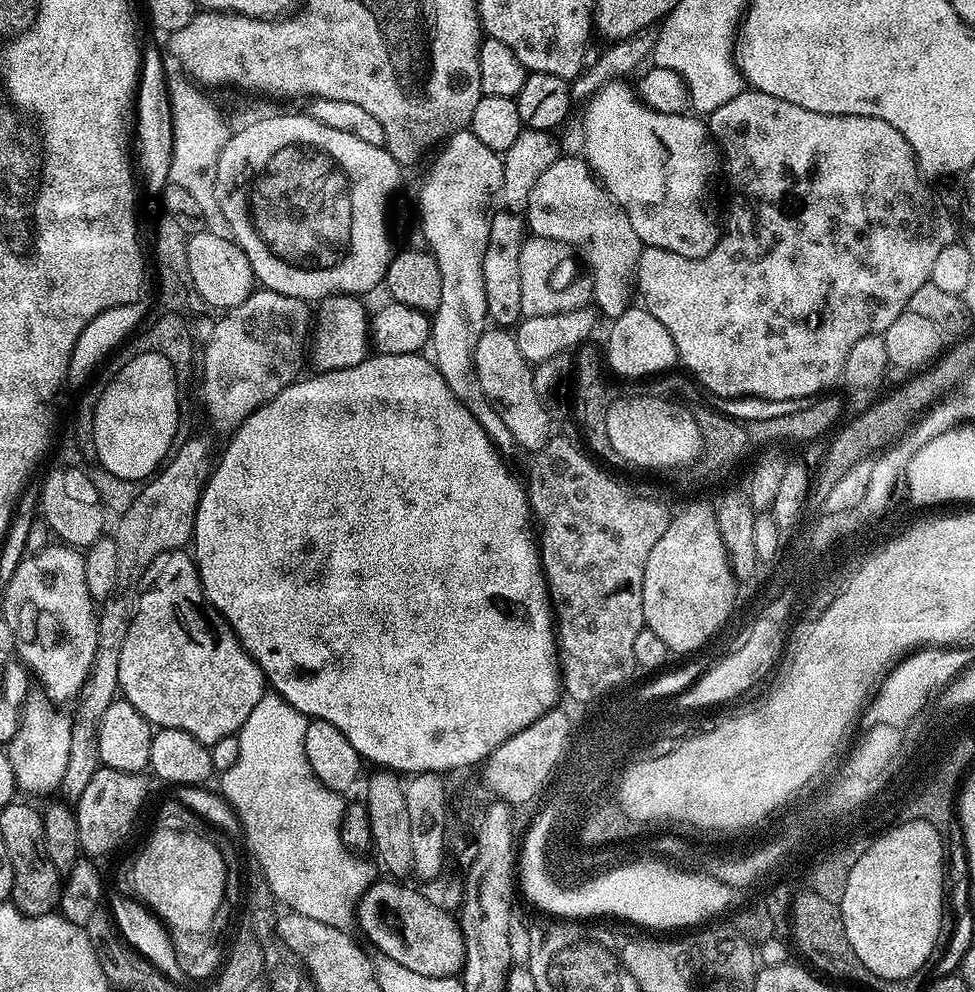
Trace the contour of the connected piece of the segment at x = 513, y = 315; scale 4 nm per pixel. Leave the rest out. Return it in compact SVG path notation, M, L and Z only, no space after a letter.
M493 211L490 216L490 238L486 242L486 254L482 258L482 278L486 282L486 306L488 319L496 326L512 326L522 316L522 270L518 258L522 258L522 246L526 239L526 220L523 215Z

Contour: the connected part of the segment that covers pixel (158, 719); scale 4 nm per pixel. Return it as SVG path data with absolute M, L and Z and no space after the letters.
M187 551L158 554L158 558L145 568L144 580L152 585L139 593L136 613L118 662L118 682L123 699L129 700L134 710L156 728L186 730L186 734L209 746L219 739L237 735L251 710L266 693L264 671L253 662L232 627L204 597L195 559Z

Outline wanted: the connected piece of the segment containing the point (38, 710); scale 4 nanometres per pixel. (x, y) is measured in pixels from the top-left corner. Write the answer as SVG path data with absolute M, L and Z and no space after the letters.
M47 699L32 701L24 708L20 719L20 729L16 732L15 738L8 741L6 751L12 763L16 775L16 783L19 791L24 792L48 792L51 788L59 789L64 783L66 774L66 762L70 758L70 730L72 729L71 719L67 715L63 716L61 709L56 704Z

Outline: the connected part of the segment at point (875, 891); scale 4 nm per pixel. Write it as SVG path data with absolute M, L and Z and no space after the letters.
M908 824L908 828L901 826L900 832L884 835L884 840L876 843L876 848L868 851L868 856L860 859L860 864L854 865L854 871L848 876L848 896L844 896L844 920L848 920L848 936L852 936L852 944L856 944L856 952L860 952L860 960L868 964L868 968L876 968L876 972L884 972L884 976L904 976L904 972L914 975L921 971L928 959L933 959L932 951L940 940L940 927L944 924L946 906L942 902L940 892L944 886L940 882L940 847L936 843L936 832L928 828L928 824Z

